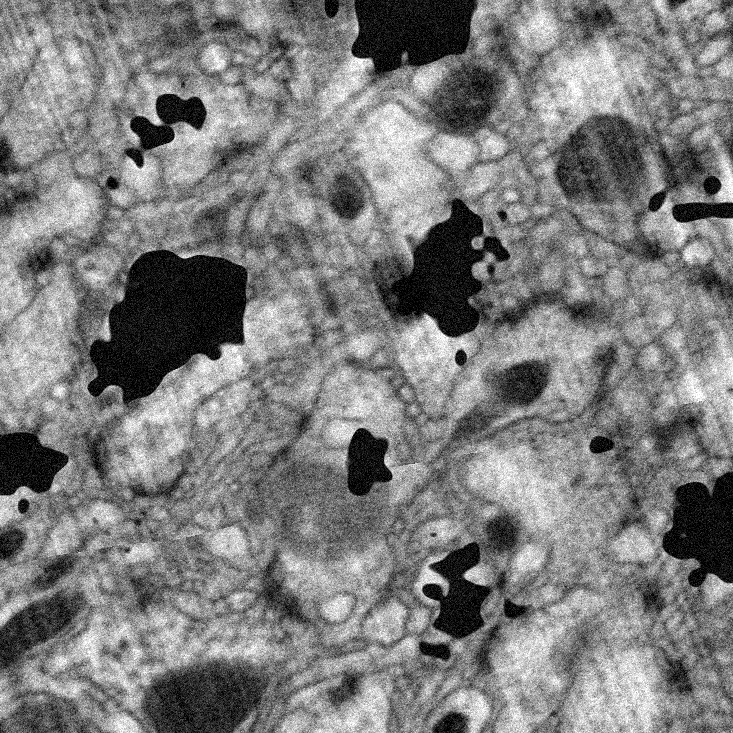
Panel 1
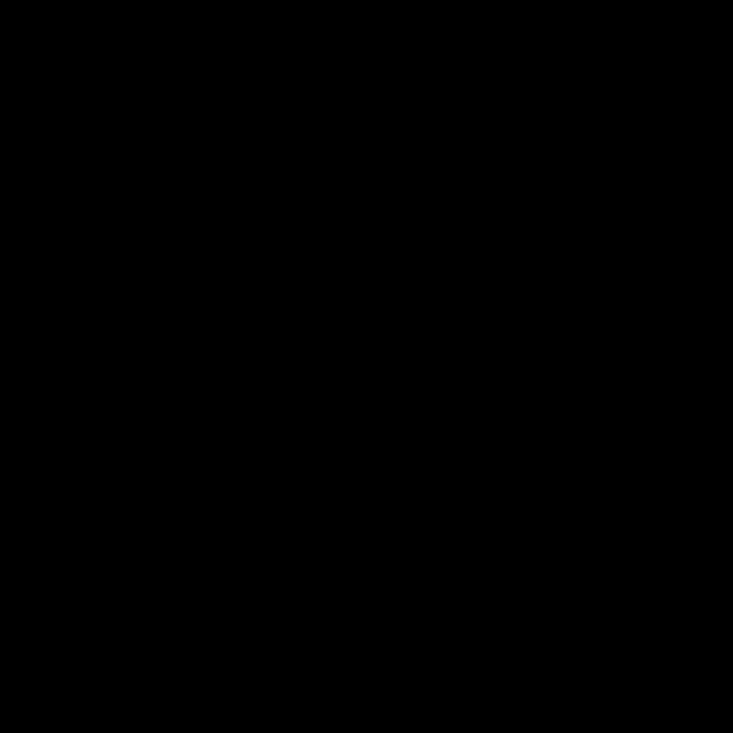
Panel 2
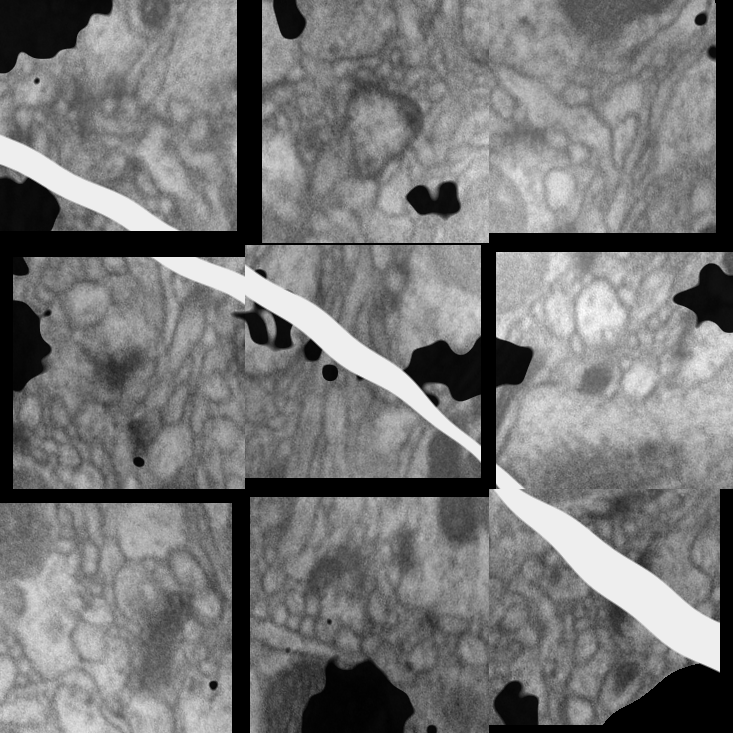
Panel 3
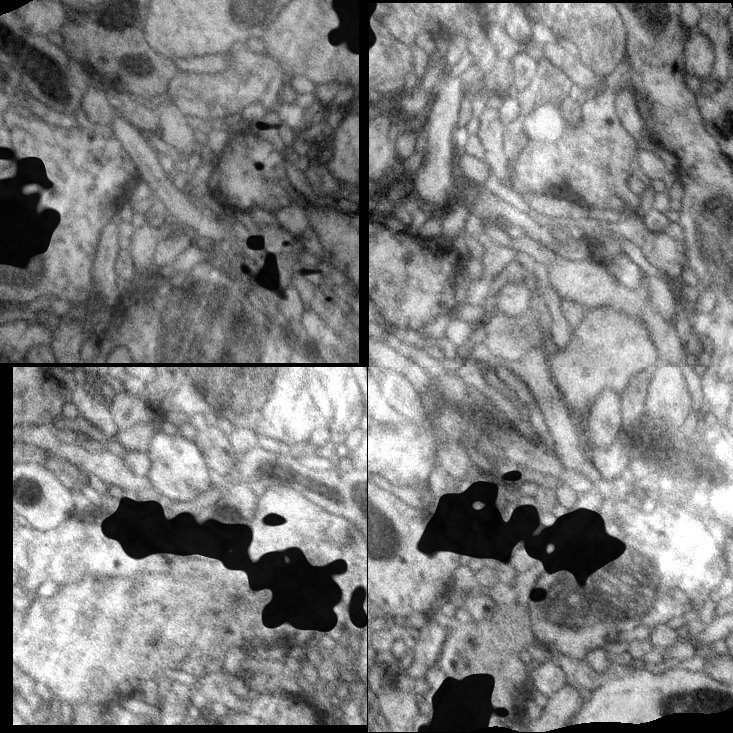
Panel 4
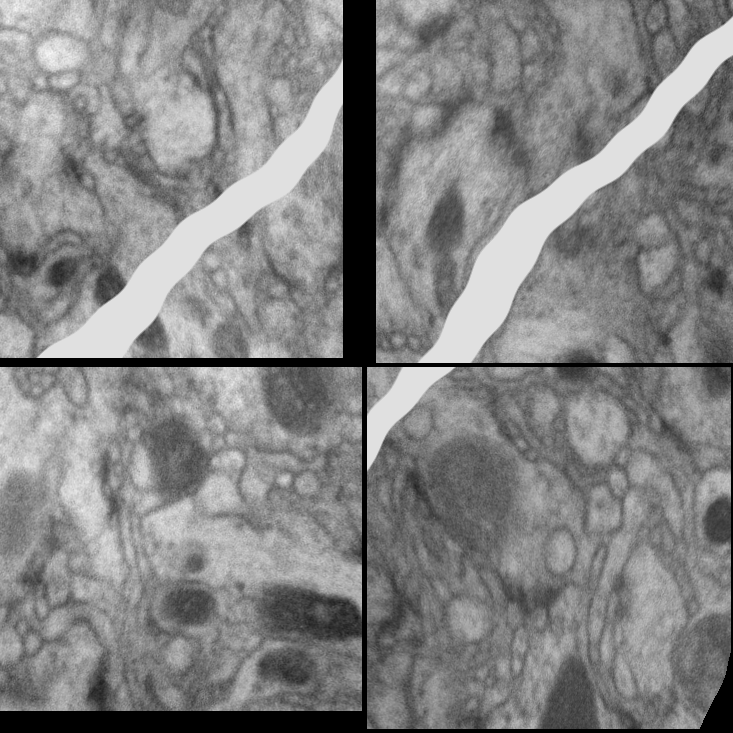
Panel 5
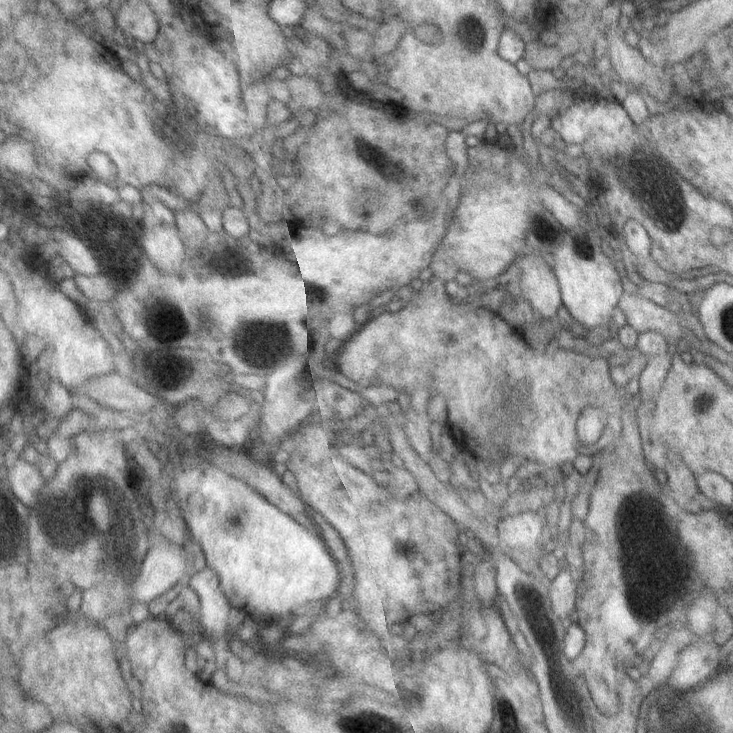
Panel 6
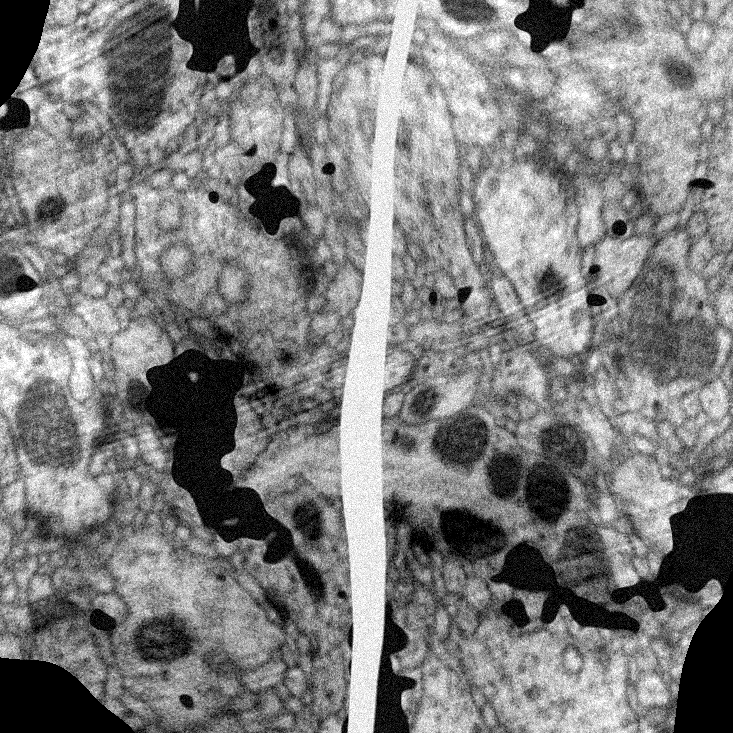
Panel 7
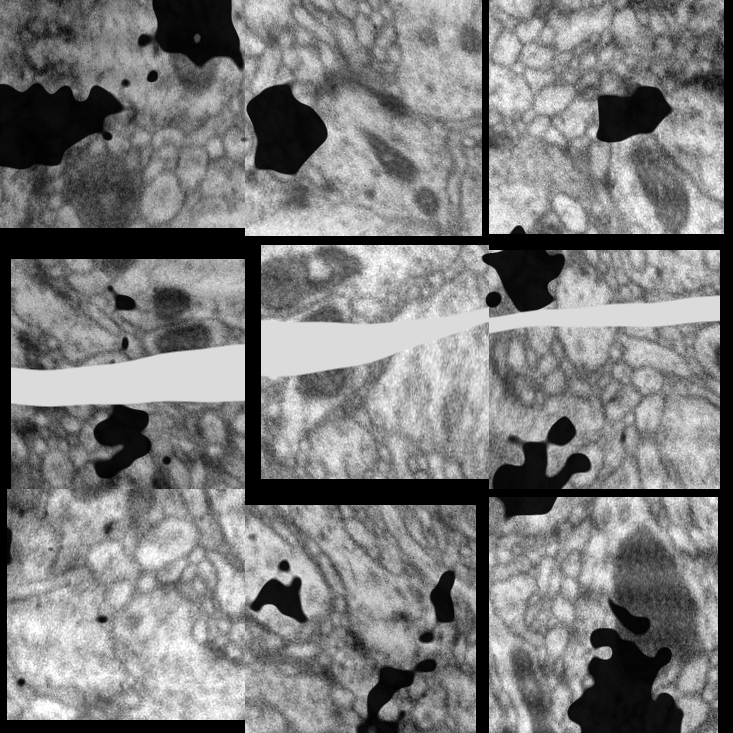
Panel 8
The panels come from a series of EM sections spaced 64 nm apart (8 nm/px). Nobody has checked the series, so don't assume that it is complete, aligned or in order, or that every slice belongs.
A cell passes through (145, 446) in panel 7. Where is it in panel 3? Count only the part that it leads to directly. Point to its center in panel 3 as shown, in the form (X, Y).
(639, 380)

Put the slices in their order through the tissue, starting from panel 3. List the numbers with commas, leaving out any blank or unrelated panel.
3, 4, 1, 5, 8, 6, 7

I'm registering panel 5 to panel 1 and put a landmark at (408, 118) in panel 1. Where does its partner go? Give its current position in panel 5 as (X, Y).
(165, 513)

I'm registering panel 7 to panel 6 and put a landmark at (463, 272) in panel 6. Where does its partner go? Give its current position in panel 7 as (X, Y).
(255, 411)

